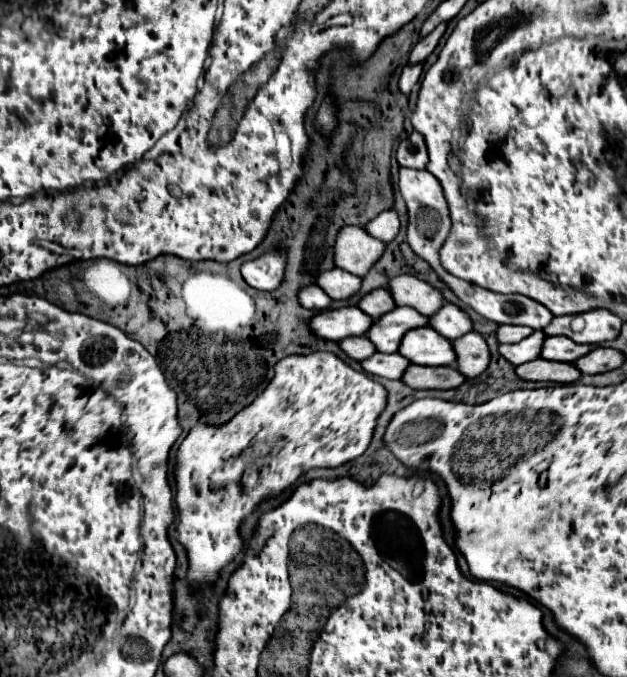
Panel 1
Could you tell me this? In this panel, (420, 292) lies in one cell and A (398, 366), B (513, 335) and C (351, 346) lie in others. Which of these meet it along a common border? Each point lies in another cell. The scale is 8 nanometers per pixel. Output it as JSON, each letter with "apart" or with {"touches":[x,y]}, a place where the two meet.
{"A":"apart","B":"apart","C":"apart"}

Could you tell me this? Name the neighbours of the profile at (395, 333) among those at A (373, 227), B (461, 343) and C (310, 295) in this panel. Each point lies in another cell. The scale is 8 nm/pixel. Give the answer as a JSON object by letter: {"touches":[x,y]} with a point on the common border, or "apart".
{"A":"apart","B":"apart","C":"apart"}

